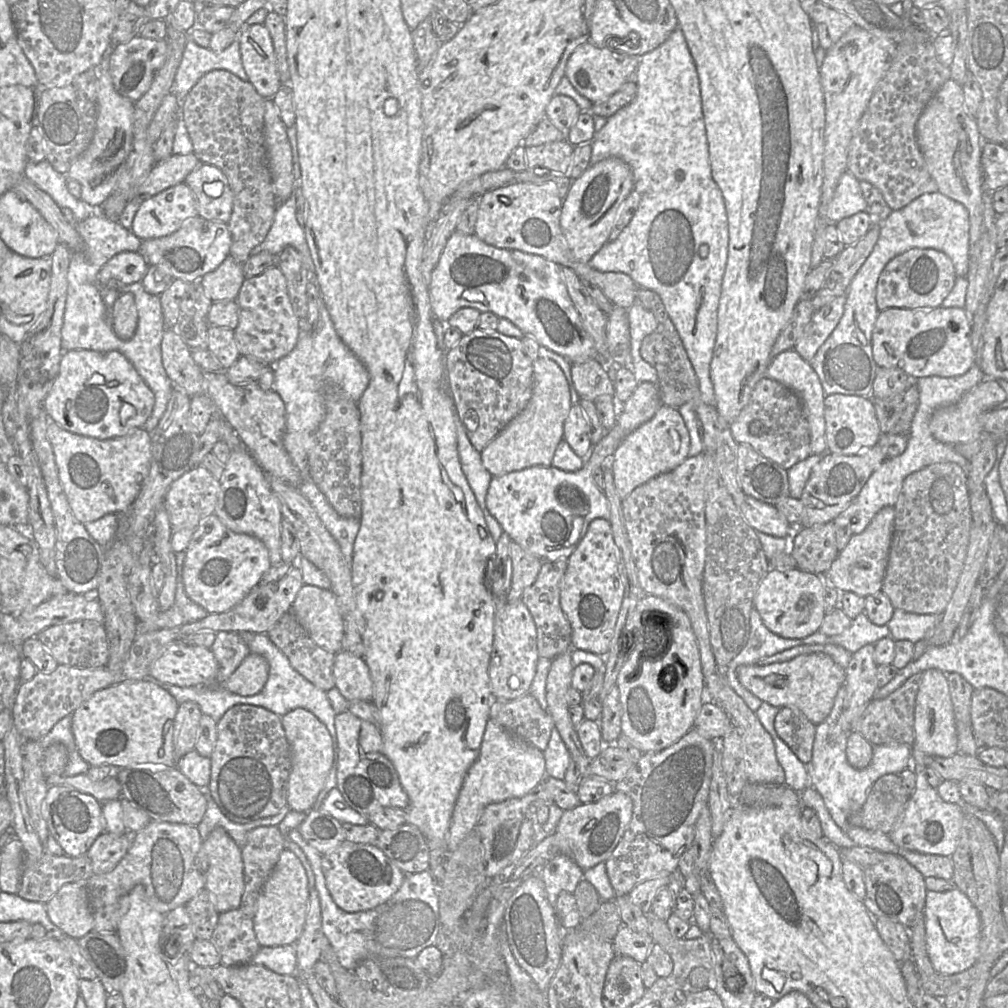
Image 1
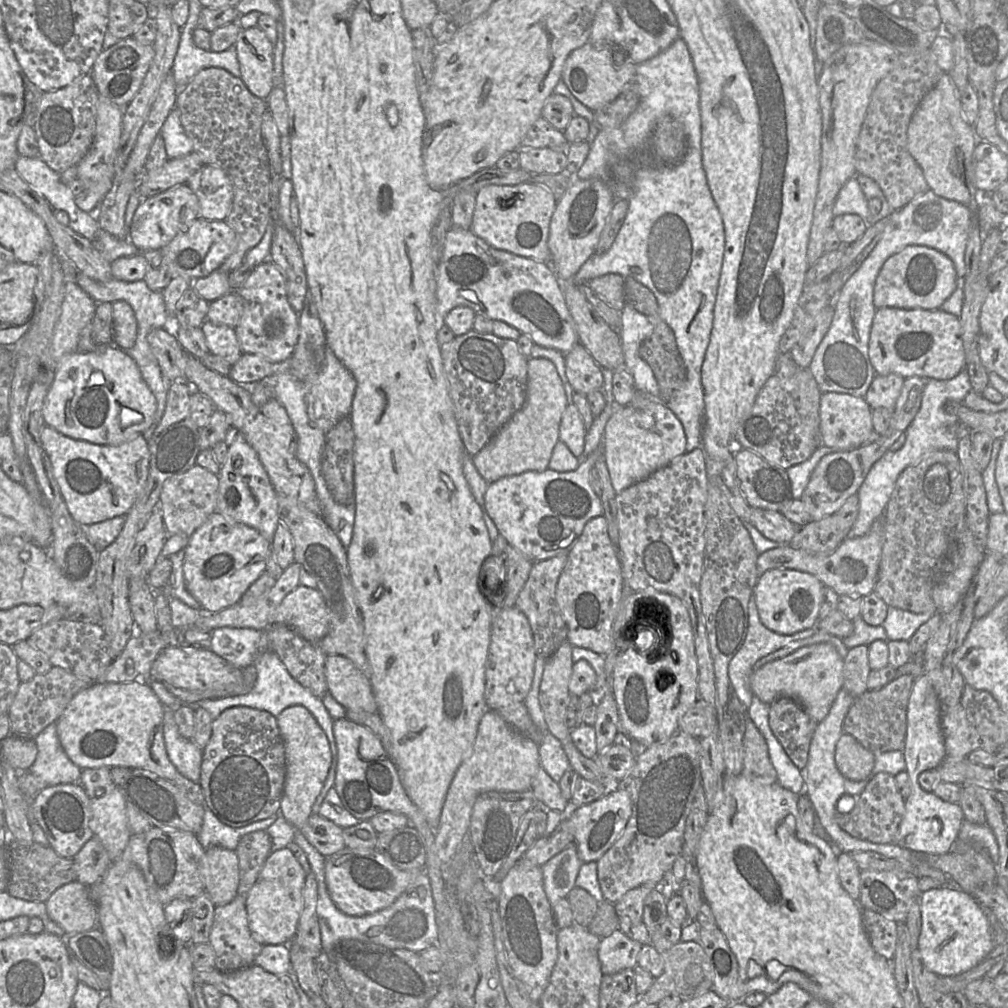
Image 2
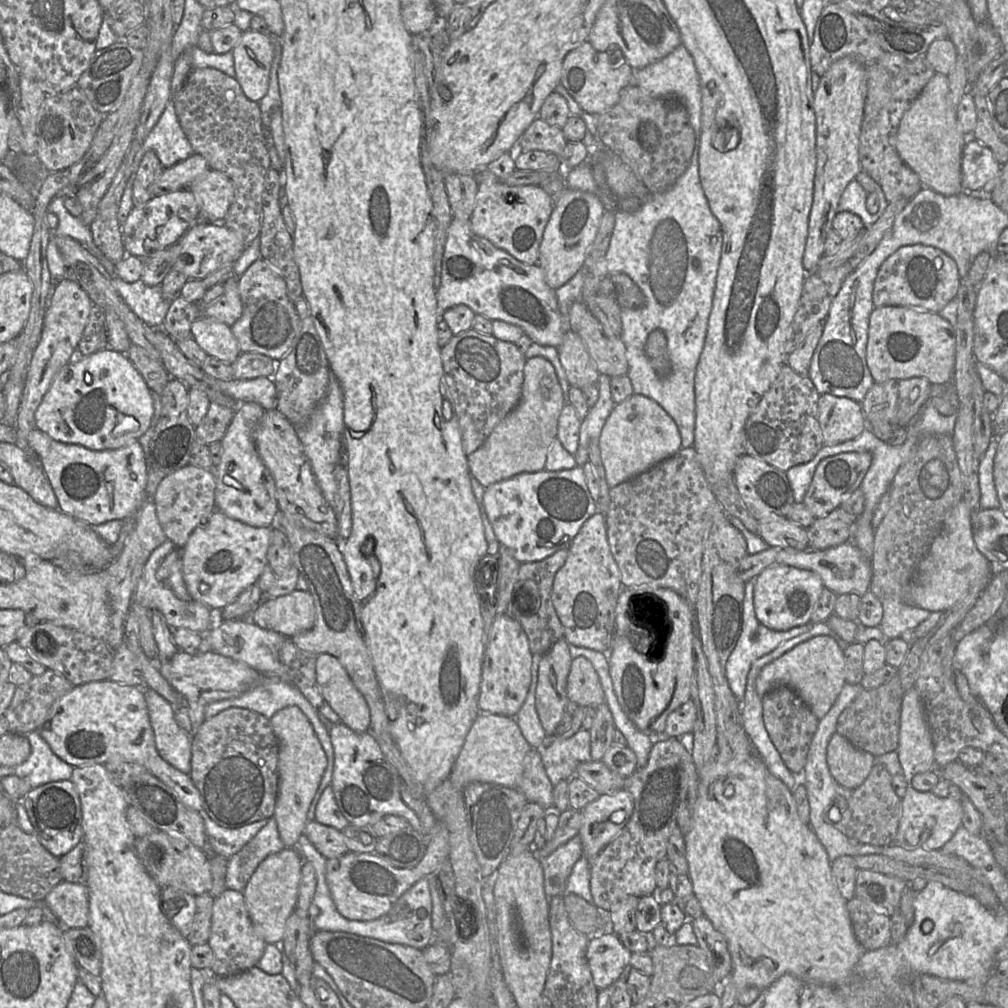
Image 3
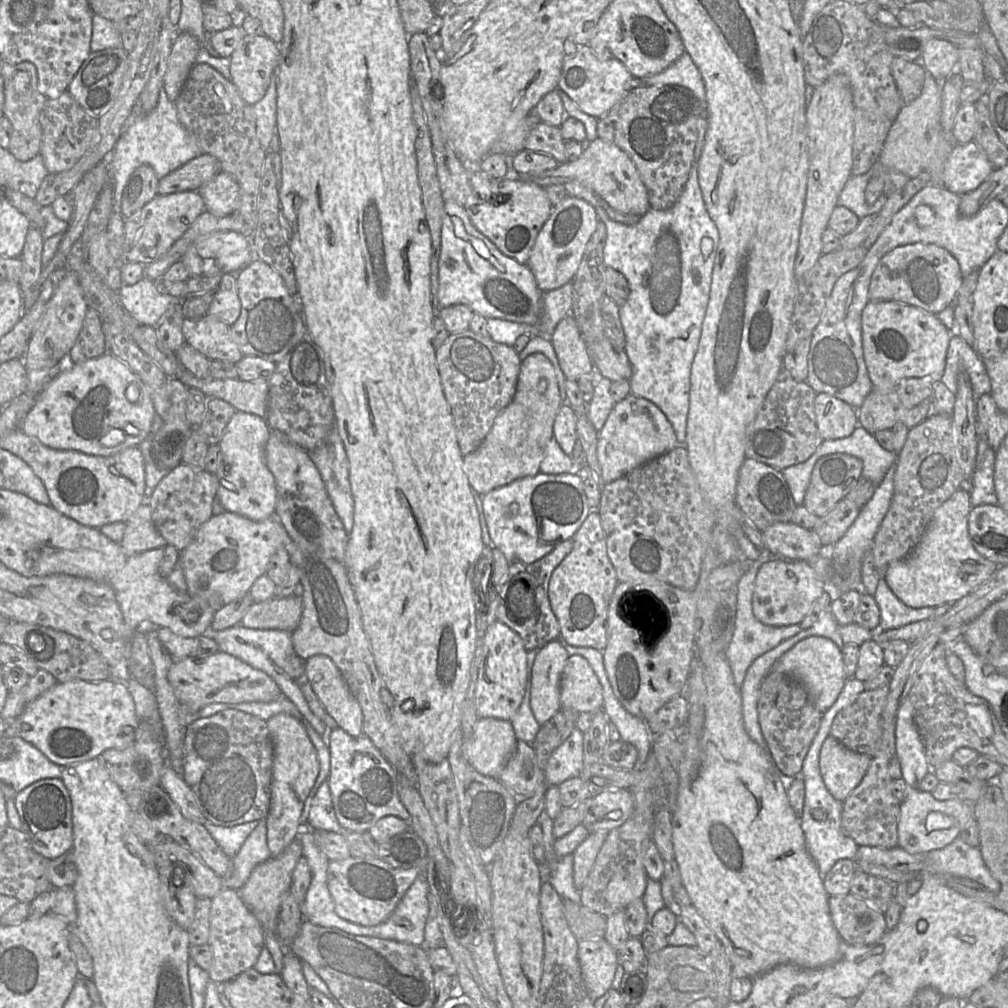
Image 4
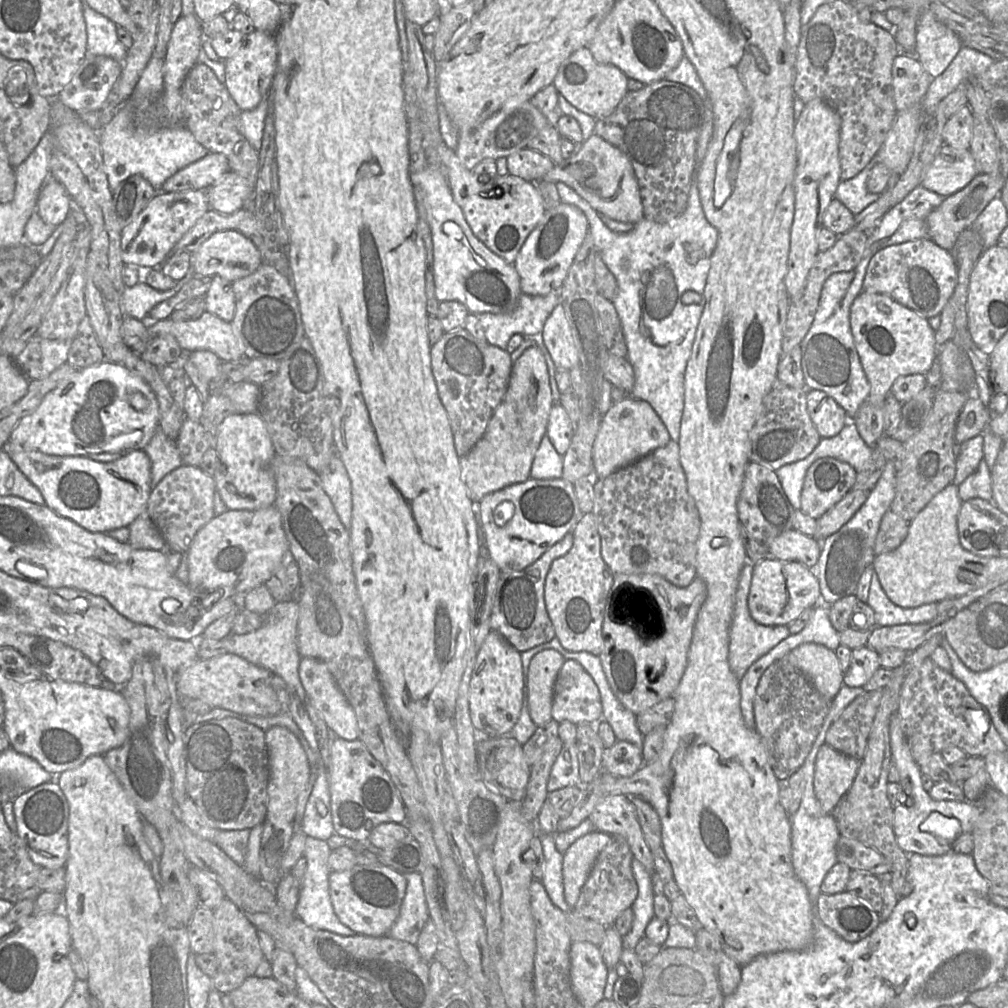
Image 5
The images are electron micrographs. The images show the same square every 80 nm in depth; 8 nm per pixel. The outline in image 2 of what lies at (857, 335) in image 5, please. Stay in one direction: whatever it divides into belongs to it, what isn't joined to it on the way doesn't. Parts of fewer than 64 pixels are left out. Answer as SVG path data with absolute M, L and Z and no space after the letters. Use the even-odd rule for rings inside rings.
M879 308L871 327L869 358L876 375L952 379L966 367L959 317L940 309Z

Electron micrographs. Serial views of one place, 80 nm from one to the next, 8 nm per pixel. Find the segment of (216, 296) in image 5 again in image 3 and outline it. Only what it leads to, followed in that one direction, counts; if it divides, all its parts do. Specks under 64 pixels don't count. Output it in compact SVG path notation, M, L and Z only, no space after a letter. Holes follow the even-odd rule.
M233 275L225 281L223 295L204 310L204 316L223 322L230 327L235 324L243 313L238 278Z

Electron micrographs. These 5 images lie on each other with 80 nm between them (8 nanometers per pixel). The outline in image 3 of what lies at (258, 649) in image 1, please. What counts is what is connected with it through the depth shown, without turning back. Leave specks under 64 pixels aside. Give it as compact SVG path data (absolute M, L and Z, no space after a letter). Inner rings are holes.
M263 676L261 681L255 687L240 695L240 698L241 697L245 697L245 700L238 700L238 706L235 706L236 708L245 708L255 711L257 713L262 714L268 719L271 719L277 711L288 706L297 706L309 719L327 758L326 769L323 773L320 784L312 799L312 802L307 813L307 821L314 820L316 805L324 789L330 786L334 766L334 753L329 735L329 728L327 728L321 722L318 709L312 706L312 704L306 699L306 697L300 692L300 690L295 685L293 685L292 683L285 682L273 676Z

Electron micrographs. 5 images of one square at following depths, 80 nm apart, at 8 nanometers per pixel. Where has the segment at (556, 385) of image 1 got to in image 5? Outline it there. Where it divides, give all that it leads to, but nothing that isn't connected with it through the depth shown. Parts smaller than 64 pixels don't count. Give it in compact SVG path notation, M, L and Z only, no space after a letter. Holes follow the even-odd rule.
M537 346L527 348L513 363L505 395L476 445L460 458L461 478L469 497L479 502L485 495L530 478L535 453L546 434L554 405L545 358Z

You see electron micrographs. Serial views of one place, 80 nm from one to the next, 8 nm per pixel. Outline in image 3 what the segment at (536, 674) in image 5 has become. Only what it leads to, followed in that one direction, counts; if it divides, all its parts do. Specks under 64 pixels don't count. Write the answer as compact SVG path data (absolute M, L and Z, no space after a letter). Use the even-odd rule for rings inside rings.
M560 639L542 655L539 663L535 707L547 736L553 736L565 712L571 662L569 644Z

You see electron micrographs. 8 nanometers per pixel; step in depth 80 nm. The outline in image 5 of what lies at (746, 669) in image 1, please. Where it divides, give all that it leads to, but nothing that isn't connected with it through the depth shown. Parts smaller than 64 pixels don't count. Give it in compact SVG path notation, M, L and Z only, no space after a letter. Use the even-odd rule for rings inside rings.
M814 642L800 644L788 654L788 661L805 674L817 691L832 701L843 685L841 670L835 651Z

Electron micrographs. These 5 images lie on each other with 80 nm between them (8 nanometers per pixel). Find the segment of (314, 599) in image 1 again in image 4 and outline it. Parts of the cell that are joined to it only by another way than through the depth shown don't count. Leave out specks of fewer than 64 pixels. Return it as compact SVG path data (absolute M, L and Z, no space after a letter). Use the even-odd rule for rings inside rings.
M301 596L273 597L254 602L240 624L253 629L275 629L293 633L300 623L303 610Z

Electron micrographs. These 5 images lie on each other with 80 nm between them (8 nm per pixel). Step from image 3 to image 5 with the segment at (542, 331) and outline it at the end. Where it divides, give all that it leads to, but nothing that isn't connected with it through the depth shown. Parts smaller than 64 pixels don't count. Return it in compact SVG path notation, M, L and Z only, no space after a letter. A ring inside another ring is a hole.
M427 163L423 170L421 171L412 171L410 165L410 181L413 186L413 193L416 201L416 207L418 211L419 218L424 218L427 224L430 227L431 236L432 236L432 243L433 243L433 263L432 263L432 271L433 271L433 278L434 278L434 285L435 285L435 296L439 302L443 301L457 301L462 303L471 314L479 315L482 313L494 313L494 314L503 314L503 313L510 313L512 312L518 303L518 299L522 294L521 287L520 287L520 279L519 275L512 264L507 263L501 257L493 253L489 250L472 232L471 228L469 227L467 221L465 220L464 214L461 208L456 204L453 200L451 190L446 179L446 176L443 172L442 167L437 167L435 165L431 165Z

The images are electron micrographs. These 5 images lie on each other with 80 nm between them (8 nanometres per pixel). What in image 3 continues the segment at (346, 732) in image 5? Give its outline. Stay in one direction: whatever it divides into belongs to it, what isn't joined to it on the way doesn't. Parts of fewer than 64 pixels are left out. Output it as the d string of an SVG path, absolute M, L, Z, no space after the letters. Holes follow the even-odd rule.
M330 654L318 655L315 672L324 701L338 714L340 722L355 732L367 732L369 707L338 659Z

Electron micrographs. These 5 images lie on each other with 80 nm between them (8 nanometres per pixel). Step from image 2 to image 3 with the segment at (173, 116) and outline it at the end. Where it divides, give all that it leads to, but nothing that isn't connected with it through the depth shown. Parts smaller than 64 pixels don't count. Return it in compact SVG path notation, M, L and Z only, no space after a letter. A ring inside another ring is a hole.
M169 100L158 122L144 141L144 151L154 151L163 167L169 168L194 154L184 133L173 100Z

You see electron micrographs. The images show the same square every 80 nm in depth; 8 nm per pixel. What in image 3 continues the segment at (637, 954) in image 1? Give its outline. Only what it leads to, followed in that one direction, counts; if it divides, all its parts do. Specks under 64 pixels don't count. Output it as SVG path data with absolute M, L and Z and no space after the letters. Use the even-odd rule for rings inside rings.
M598 933L590 937L586 959L596 988L601 991L616 982L625 967L629 965L632 953L622 944L614 933Z

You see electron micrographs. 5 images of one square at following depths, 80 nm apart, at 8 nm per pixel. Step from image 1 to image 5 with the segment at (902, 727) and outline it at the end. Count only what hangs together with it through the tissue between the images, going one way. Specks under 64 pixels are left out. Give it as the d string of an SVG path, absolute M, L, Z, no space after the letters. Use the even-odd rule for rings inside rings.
M875 690L856 697L831 723L825 743L844 755L861 760L882 695L882 690Z

